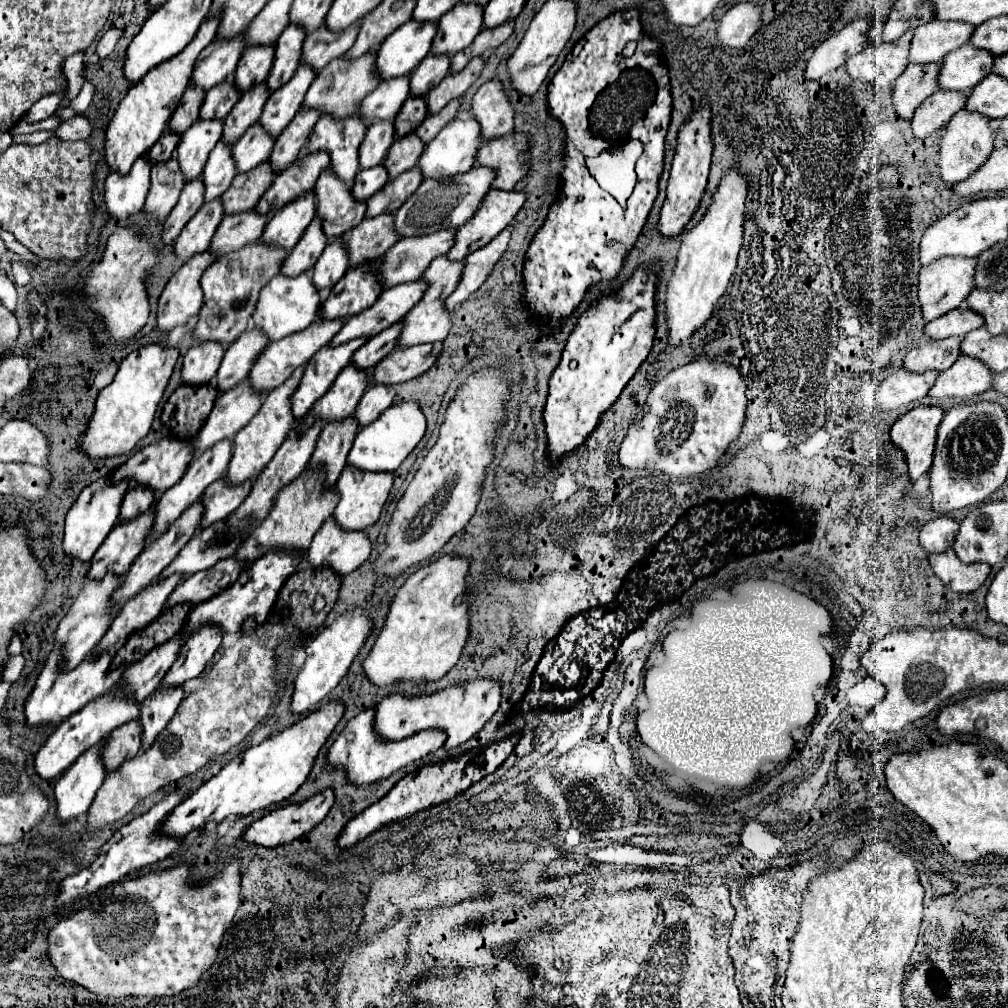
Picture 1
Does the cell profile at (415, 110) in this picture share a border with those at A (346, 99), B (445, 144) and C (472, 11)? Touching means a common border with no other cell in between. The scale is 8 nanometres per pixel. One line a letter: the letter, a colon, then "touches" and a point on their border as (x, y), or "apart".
A: apart
B: apart
C: apart

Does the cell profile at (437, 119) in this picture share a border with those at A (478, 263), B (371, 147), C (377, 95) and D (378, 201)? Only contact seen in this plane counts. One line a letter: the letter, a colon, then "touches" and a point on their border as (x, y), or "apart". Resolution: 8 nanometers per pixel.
A: apart
B: apart
C: apart
D: apart

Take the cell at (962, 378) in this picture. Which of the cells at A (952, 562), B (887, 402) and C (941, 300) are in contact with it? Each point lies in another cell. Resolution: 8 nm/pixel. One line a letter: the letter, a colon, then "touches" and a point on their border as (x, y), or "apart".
A: apart
B: touches (933, 384)
C: apart

